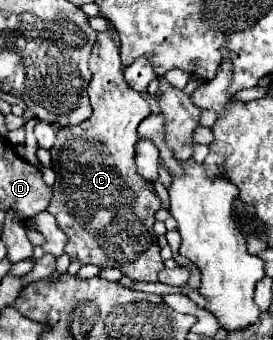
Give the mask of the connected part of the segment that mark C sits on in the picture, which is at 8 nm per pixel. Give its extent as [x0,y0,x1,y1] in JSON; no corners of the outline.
[48,23,164,283]

